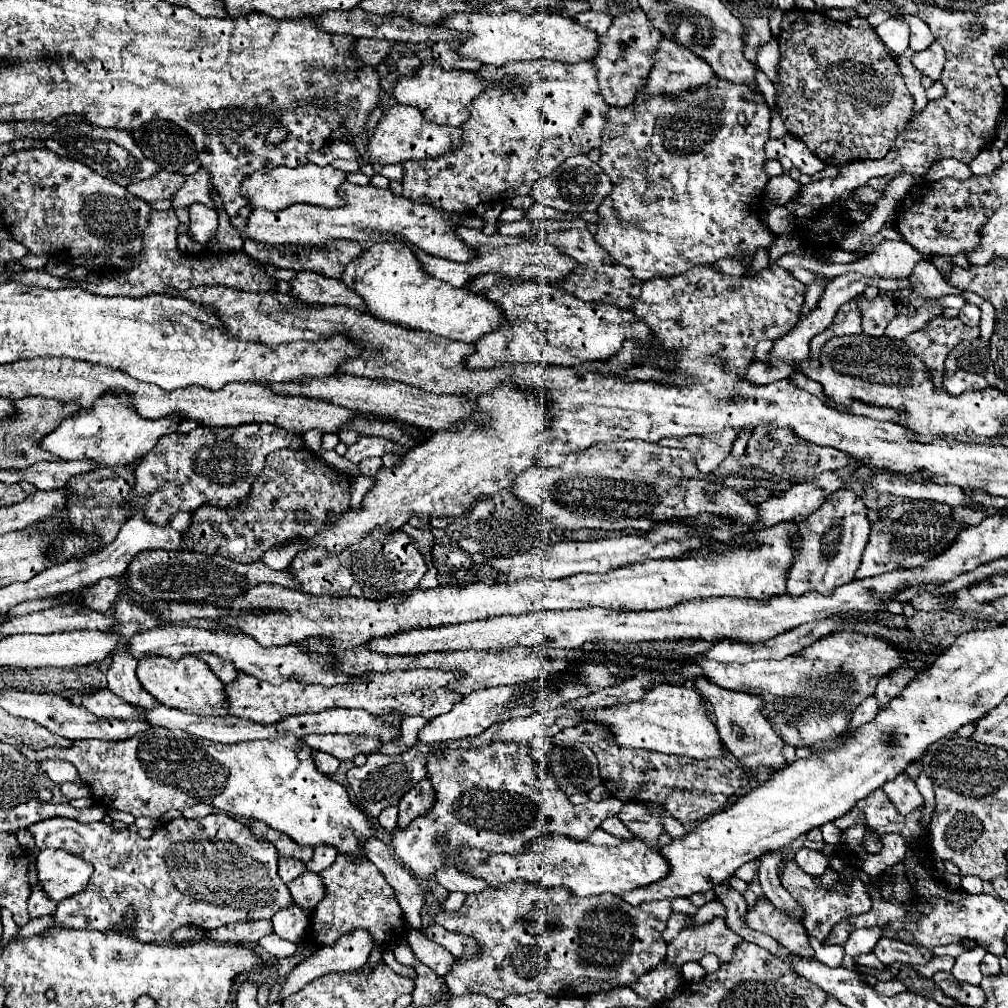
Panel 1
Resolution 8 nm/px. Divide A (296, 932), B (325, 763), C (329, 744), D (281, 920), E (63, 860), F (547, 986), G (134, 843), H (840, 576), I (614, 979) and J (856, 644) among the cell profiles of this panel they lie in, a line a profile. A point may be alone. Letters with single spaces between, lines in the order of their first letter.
A D
B
C
E
F I
G
H
J

